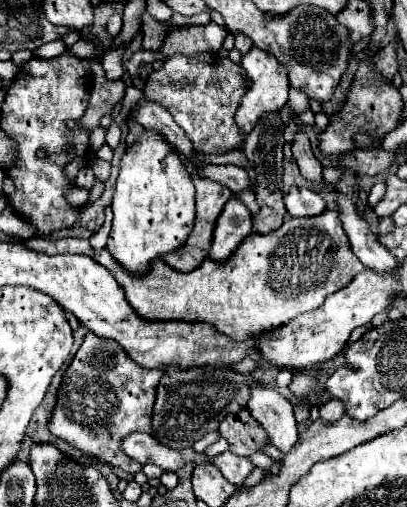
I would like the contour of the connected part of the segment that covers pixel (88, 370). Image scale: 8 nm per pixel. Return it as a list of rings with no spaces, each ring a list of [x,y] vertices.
[[[87,332],[81,348],[63,374],[61,386],[57,390],[57,404],[47,422],[49,432],[83,450],[97,462],[109,462],[113,466],[125,468],[129,474],[137,474],[141,464],[133,462],[121,450],[121,438],[131,432],[153,432],[149,422],[153,416],[155,388],[161,380],[159,372],[161,370],[137,366],[137,362],[133,362],[125,350],[117,346],[117,342],[103,340],[93,332]]]

